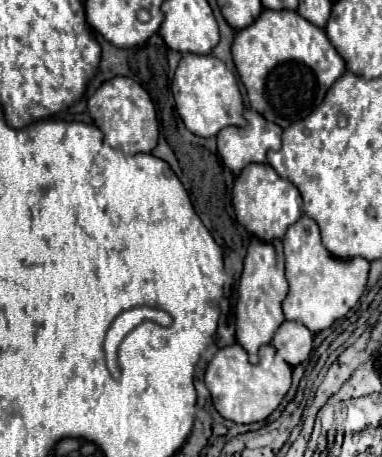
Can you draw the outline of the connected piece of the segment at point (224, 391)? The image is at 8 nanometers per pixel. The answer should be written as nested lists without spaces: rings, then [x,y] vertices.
[[[236,342],[232,346],[220,348],[216,356],[210,360],[204,382],[212,394],[216,410],[238,424],[252,424],[266,420],[284,400],[292,382],[292,366],[286,360],[276,356],[276,348],[272,344],[264,344],[258,350],[258,362],[250,362],[250,354]]]

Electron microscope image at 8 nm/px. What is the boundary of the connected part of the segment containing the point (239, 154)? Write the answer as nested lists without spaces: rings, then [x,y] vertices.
[[[246,110],[246,126],[222,128],[216,136],[218,154],[234,174],[238,174],[246,164],[264,162],[268,150],[282,148],[282,128],[264,120],[256,110]]]

